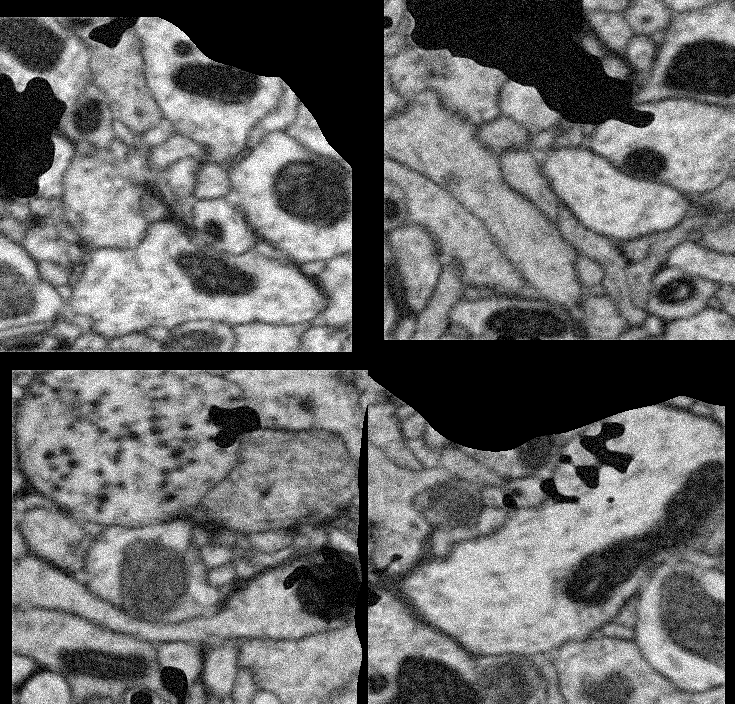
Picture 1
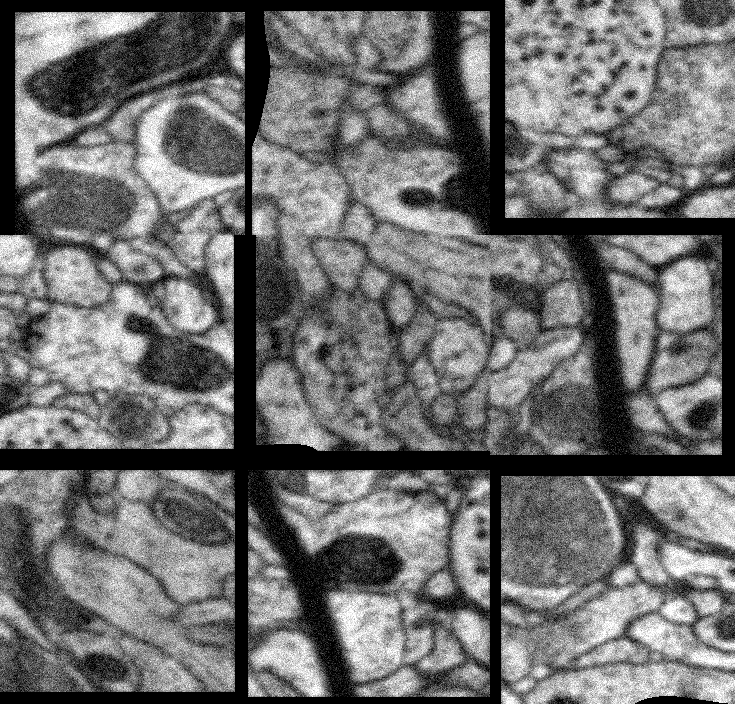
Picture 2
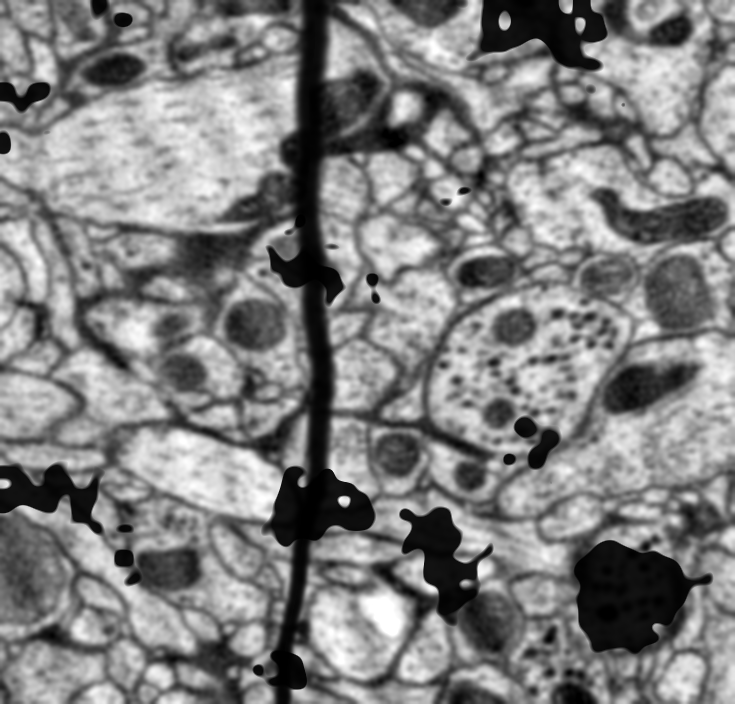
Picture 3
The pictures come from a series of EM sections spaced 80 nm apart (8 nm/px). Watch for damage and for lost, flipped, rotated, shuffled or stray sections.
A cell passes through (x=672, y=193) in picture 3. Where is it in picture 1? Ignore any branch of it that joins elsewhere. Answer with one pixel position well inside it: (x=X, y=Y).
(x=225, y=228)

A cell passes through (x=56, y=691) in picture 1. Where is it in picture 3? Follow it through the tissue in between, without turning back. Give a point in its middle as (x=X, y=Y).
(x=427, y=661)

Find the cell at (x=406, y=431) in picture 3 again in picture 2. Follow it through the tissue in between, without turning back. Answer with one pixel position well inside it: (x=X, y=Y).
(x=419, y=623)

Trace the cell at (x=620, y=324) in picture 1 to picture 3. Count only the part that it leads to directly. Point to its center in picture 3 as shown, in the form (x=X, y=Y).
(x=248, y=641)

